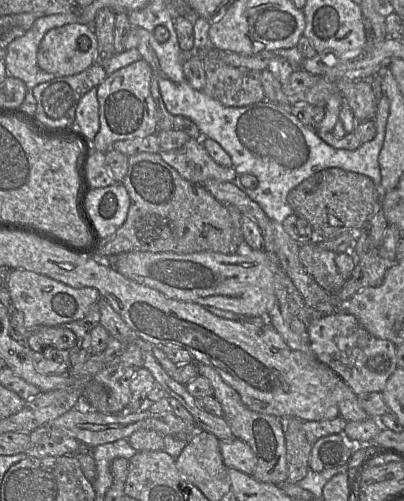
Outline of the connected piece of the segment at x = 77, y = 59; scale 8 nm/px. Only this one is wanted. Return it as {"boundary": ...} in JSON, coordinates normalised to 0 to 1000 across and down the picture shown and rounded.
{"boundary":[[[171,46],[121,60],[94,106],[94,132],[136,154],[200,146],[233,128],[240,74],[225,50]]]}

